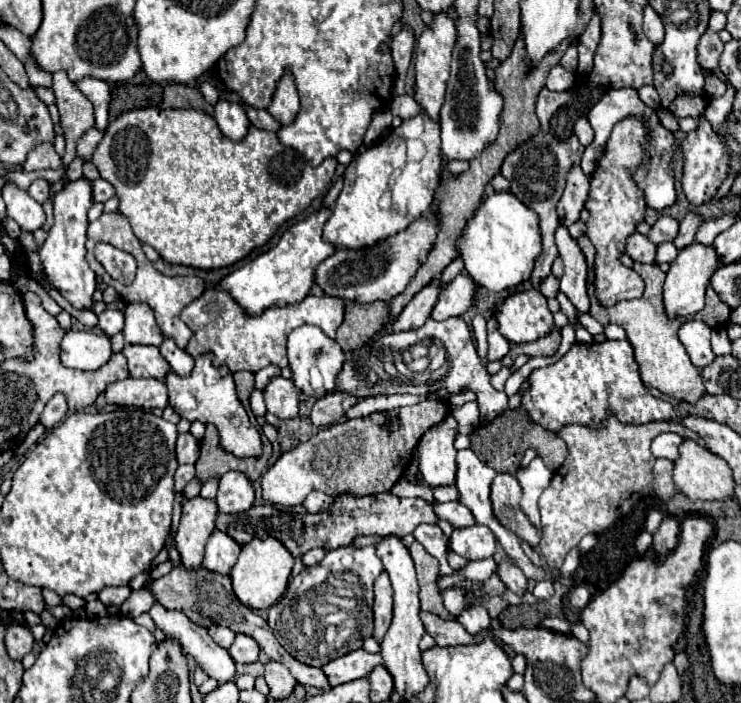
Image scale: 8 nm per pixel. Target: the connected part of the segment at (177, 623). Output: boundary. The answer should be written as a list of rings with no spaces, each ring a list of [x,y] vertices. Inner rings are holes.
[[[158,602],[152,606],[150,616],[152,616],[154,624],[156,624],[166,636],[174,636],[174,638],[182,644],[182,650],[184,650],[186,654],[192,654],[192,656],[196,658],[198,666],[202,666],[204,672],[206,672],[210,678],[214,678],[214,680],[218,680],[218,682],[222,684],[222,682],[228,682],[228,680],[232,680],[232,678],[236,676],[234,660],[230,658],[230,654],[228,654],[222,646],[218,646],[218,644],[210,638],[210,634],[208,634],[206,628],[202,628],[202,626],[190,622],[190,620],[188,620],[182,612],[178,612],[178,610],[168,612],[168,610],[162,608]]]

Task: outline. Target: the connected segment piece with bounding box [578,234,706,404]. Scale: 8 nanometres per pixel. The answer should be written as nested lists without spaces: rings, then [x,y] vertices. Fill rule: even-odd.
[[[582,234],[578,238],[578,246],[580,250],[584,252],[586,256],[586,262],[588,265],[588,294],[591,300],[591,305],[588,310],[590,316],[594,316],[598,322],[603,326],[613,322],[620,324],[626,334],[628,334],[628,340],[634,348],[634,356],[640,364],[640,376],[642,376],[642,382],[650,388],[658,388],[662,394],[668,394],[676,400],[682,400],[682,402],[688,402],[688,404],[696,404],[704,394],[706,394],[706,388],[704,388],[704,380],[702,380],[702,374],[700,370],[690,362],[686,350],[682,348],[676,332],[678,332],[678,324],[683,324],[687,319],[670,318],[664,310],[664,298],[662,298],[662,284],[664,284],[664,272],[656,266],[656,264],[634,264],[634,270],[636,274],[644,280],[646,288],[644,288],[644,294],[636,300],[626,300],[626,302],[618,302],[610,308],[602,308],[599,304],[595,292],[594,292],[594,246],[590,244],[590,239],[586,234]]]

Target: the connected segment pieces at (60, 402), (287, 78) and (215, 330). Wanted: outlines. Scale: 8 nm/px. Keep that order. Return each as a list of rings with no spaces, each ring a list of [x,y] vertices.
[[[58,392],[58,394],[54,394],[52,400],[46,404],[46,408],[44,408],[42,416],[40,416],[40,422],[42,422],[46,428],[52,428],[52,426],[56,426],[58,422],[62,422],[62,418],[64,418],[66,412],[68,412],[68,400],[66,400],[66,396],[64,396],[62,392]]]
[[[286,70],[286,74],[280,78],[280,82],[276,86],[276,92],[274,92],[272,102],[268,106],[268,112],[276,120],[280,120],[282,126],[286,126],[286,124],[290,124],[296,118],[298,108],[300,108],[298,90],[296,90],[296,84],[294,84],[292,72]]]
[[[208,288],[198,300],[190,302],[182,310],[182,320],[194,332],[194,338],[188,342],[186,348],[194,358],[212,352],[216,366],[226,364],[232,372],[238,370],[258,372],[268,364],[276,364],[280,368],[288,364],[286,338],[294,328],[302,324],[316,324],[328,336],[336,336],[336,330],[344,320],[344,300],[328,294],[306,296],[302,302],[294,306],[282,306],[282,308],[272,306],[264,310],[260,316],[248,316],[244,308],[226,290]]]

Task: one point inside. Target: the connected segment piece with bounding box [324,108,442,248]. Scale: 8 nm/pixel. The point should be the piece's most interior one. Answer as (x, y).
(383, 192)

